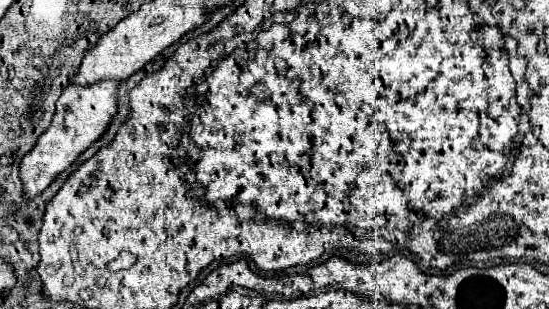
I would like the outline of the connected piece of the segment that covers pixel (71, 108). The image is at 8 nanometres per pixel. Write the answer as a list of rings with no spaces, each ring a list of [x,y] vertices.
[[[107,80],[97,82],[95,86],[67,86],[57,100],[57,110],[51,120],[51,126],[39,136],[31,152],[19,162],[19,178],[23,184],[23,198],[31,200],[39,196],[63,170],[67,170],[77,156],[87,150],[107,128],[111,116],[115,114],[115,88],[119,82]]]

